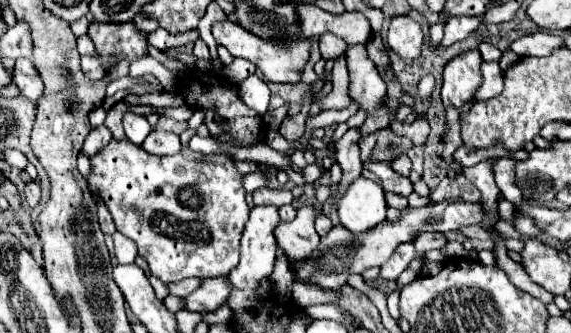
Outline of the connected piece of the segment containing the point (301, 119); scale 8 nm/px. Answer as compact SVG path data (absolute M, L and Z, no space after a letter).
M306 98L302 104L301 112L297 114L297 116L287 116L287 118L281 122L279 132L281 132L281 136L283 136L285 140L293 142L293 140L297 140L297 138L303 134L303 130L305 130L305 118L309 115L311 103L312 101Z

